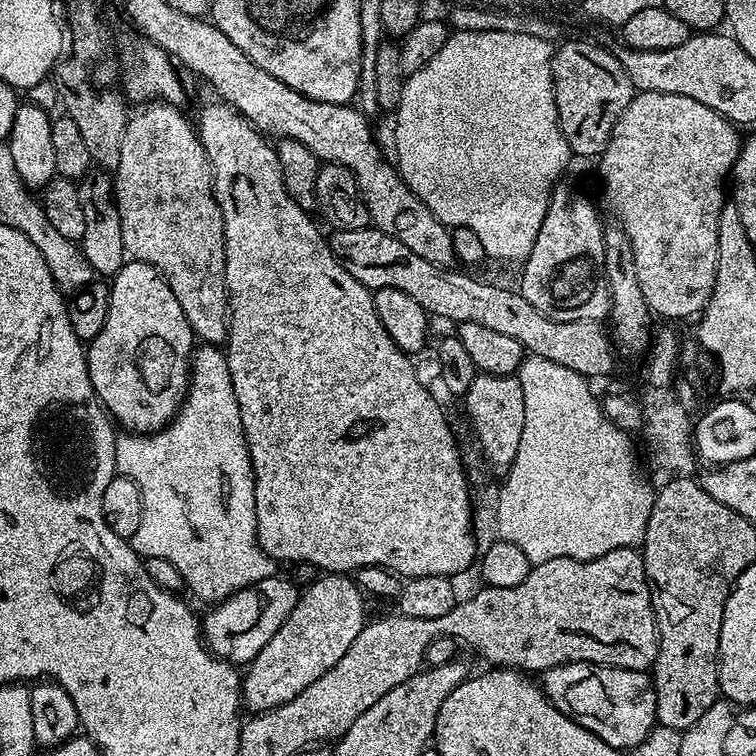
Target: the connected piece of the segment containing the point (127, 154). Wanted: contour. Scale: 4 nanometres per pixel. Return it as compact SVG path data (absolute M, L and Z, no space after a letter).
M148 102L131 113L128 125L122 134L122 158L118 158L118 166L114 171L114 195L118 218L122 222L122 242L124 251L131 259L141 260L154 270L164 275L164 280L174 290L174 298L178 298L178 306L182 306L182 314L186 314L186 322L190 322L193 333L203 343L223 345L228 338L228 317L230 305L228 303L228 287L226 286L226 250L224 249L224 219L220 204L216 201L216 190L212 186L212 164L208 161L206 150L202 146L197 129L188 125L187 120L180 114L181 109L163 102Z

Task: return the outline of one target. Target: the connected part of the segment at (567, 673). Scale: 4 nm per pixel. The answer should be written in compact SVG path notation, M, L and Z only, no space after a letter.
M563 664L542 673L542 691L566 718L621 750L637 748L658 724L656 691L647 671L608 668L604 664Z

